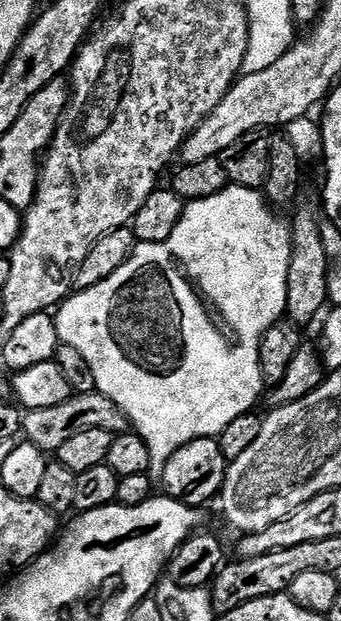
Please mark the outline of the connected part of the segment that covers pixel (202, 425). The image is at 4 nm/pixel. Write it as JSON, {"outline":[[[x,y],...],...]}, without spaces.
{"outline":[[[238,184],[224,188],[219,194],[211,194],[211,198],[199,198],[186,203],[185,212],[179,218],[175,230],[171,230],[171,238],[167,242],[154,244],[138,243],[133,253],[103,282],[90,288],[74,291],[72,295],[61,301],[55,312],[57,333],[62,344],[75,346],[83,358],[87,358],[87,366],[91,366],[91,374],[95,374],[95,386],[119,410],[125,413],[132,431],[147,442],[147,450],[151,450],[151,466],[148,475],[160,477],[166,462],[187,442],[208,440],[220,437],[231,422],[240,416],[248,416],[254,411],[257,399],[263,396],[263,381],[259,366],[259,350],[261,339],[266,330],[273,327],[286,315],[287,306],[287,270],[291,266],[291,246],[293,245],[293,230],[288,219],[285,220],[271,207],[265,196],[256,188],[244,188]]]}

